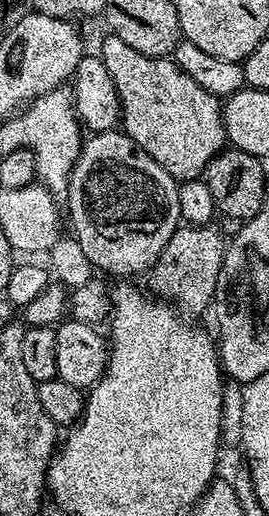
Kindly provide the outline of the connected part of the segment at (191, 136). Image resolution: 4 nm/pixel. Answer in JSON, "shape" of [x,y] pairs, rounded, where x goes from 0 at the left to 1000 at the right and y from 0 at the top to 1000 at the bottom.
{"shape":[[[390,68],[375,79],[368,109],[383,130],[428,153],[428,176],[450,194],[450,242],[457,256],[483,266],[506,281],[532,285],[561,308],[606,324],[651,345],[662,355],[677,351],[725,351],[758,337],[770,316],[803,297],[840,287],[836,229],[829,203],[810,190],[770,184],[710,145],[695,145],[628,110],[565,110],[502,99],[502,91],[472,91],[457,76],[416,68]]]}

